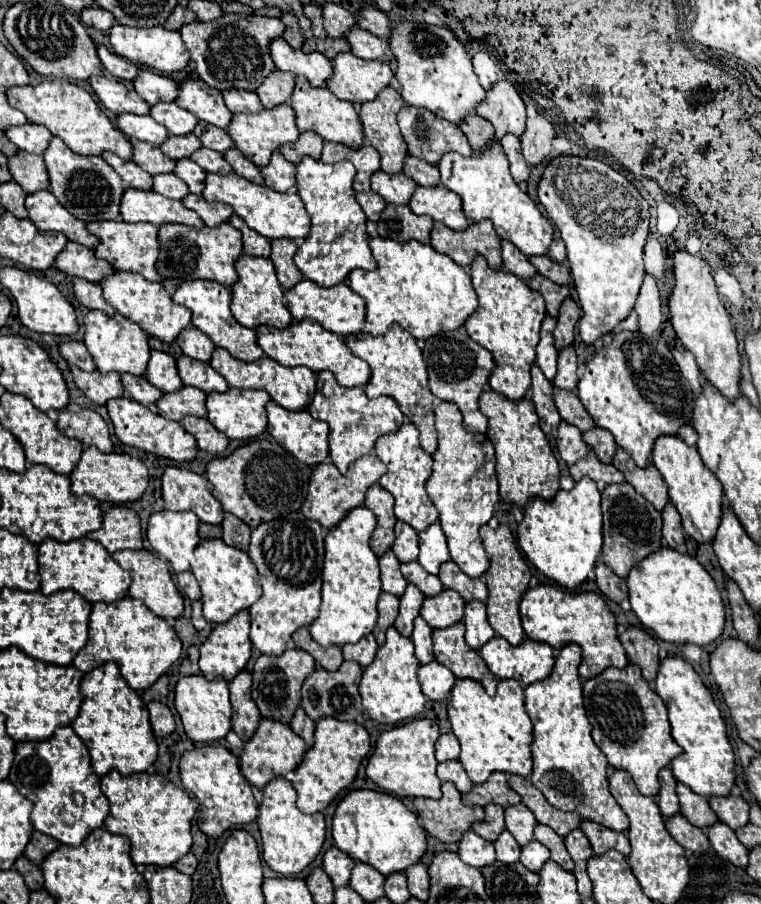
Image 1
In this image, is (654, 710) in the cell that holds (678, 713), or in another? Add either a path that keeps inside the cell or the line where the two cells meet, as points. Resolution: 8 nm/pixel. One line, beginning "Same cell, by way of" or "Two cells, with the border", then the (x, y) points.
Two cells, with the border (653, 684), (655, 693), (659, 695), (667, 708), (671, 735), (675, 743), (682, 749), (682, 753), (671, 761), (670, 766)

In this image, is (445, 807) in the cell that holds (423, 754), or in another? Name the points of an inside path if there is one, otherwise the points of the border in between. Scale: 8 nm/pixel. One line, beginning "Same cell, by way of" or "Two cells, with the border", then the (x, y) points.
Two cells, with the border (412, 798), (424, 797), (431, 799), (440, 799), (442, 795), (442, 782)

